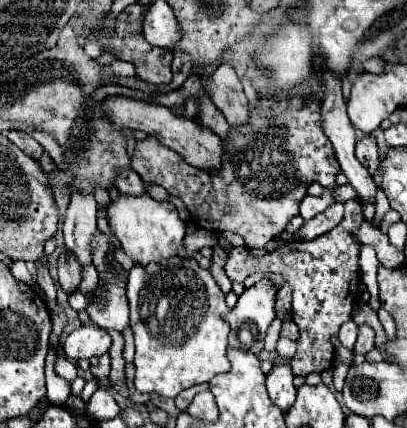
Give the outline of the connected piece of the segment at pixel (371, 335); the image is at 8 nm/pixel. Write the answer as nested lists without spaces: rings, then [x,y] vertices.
[[[359,326],[359,338],[353,348],[355,354],[367,354],[375,348],[375,332],[369,326]]]

